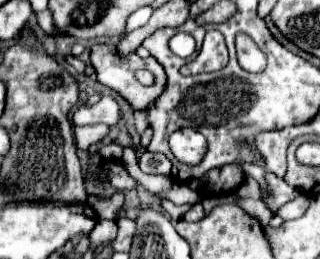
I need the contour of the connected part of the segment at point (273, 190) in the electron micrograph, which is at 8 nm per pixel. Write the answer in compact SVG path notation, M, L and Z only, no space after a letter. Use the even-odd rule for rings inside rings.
M266 174L266 180L270 184L270 192L268 192L268 198L264 198L264 200L266 200L266 204L268 204L268 208L272 212L278 210L282 204L286 204L286 202L294 200L296 196L300 196L300 192L296 188L288 186L282 178L276 178L272 174Z

